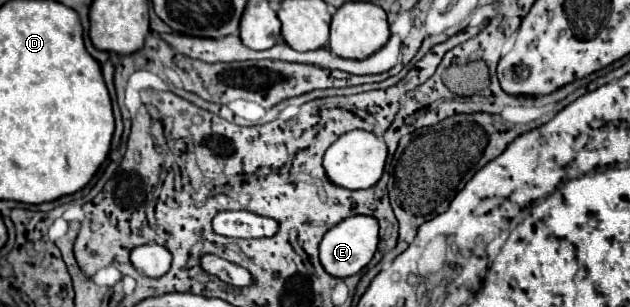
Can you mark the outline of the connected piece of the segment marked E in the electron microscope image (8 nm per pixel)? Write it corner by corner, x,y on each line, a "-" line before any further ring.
357,214
351,218
345,218
343,222
339,222
337,226
333,226
321,240
319,244
319,260
323,264
323,268
337,278
347,278
357,274
359,270
363,270
373,254
377,252
379,246
379,226
375,218
369,218
365,214

